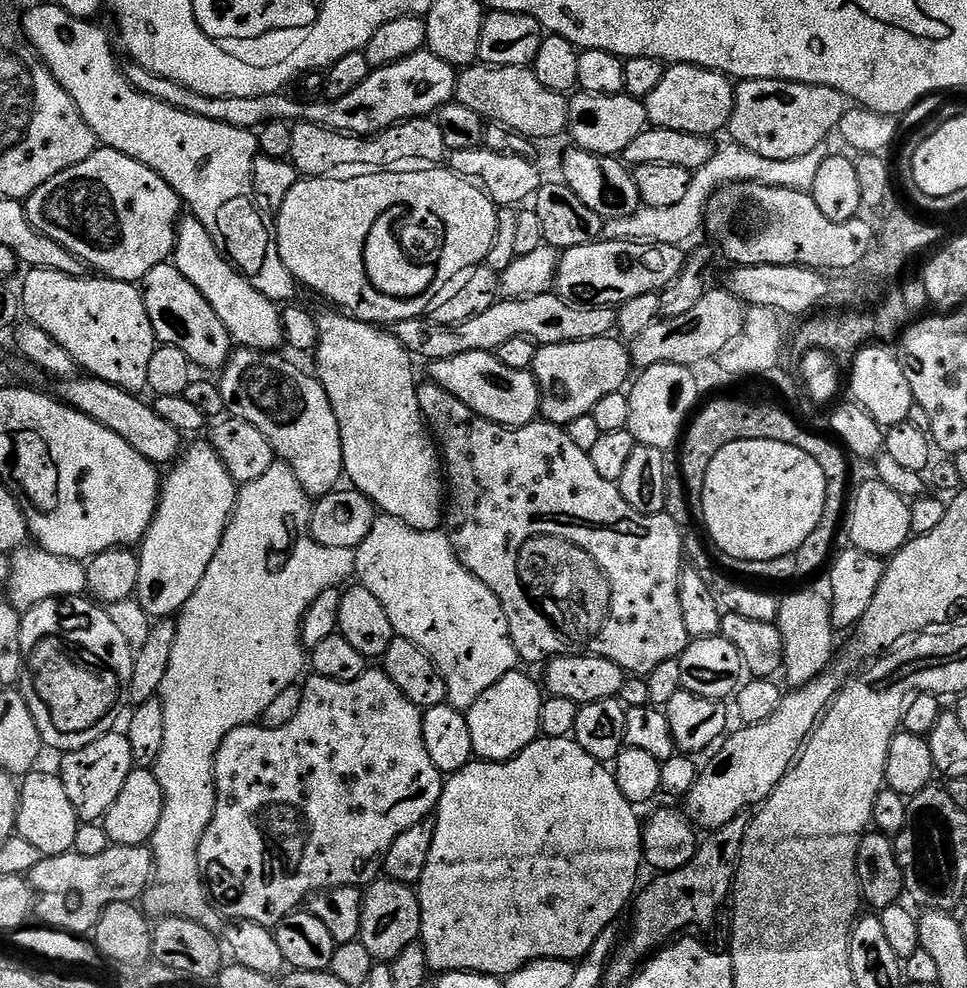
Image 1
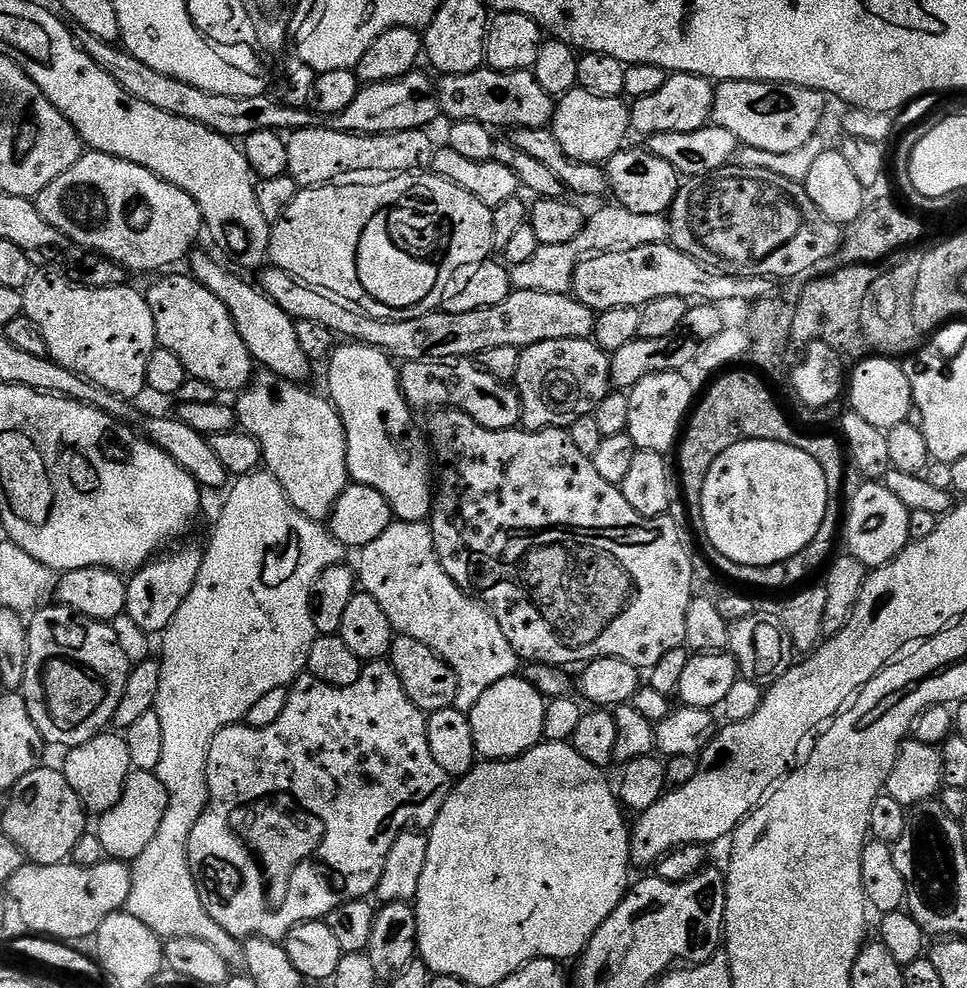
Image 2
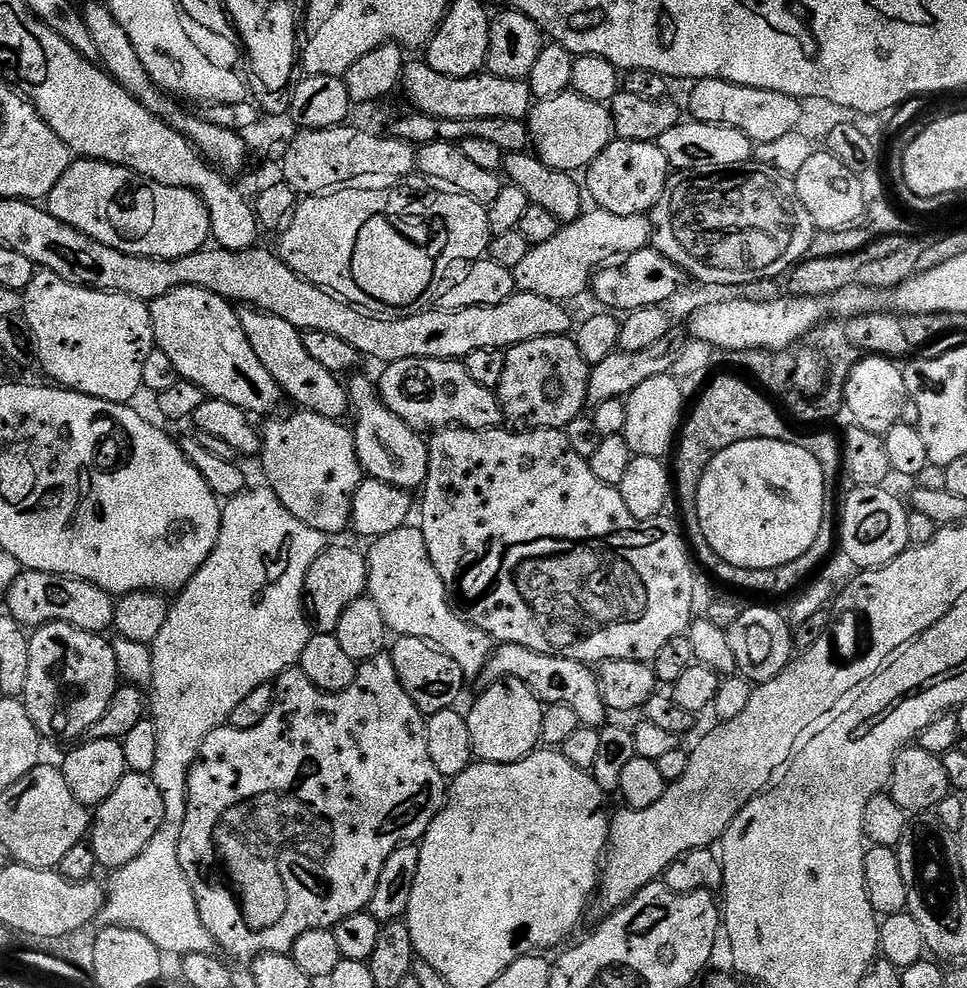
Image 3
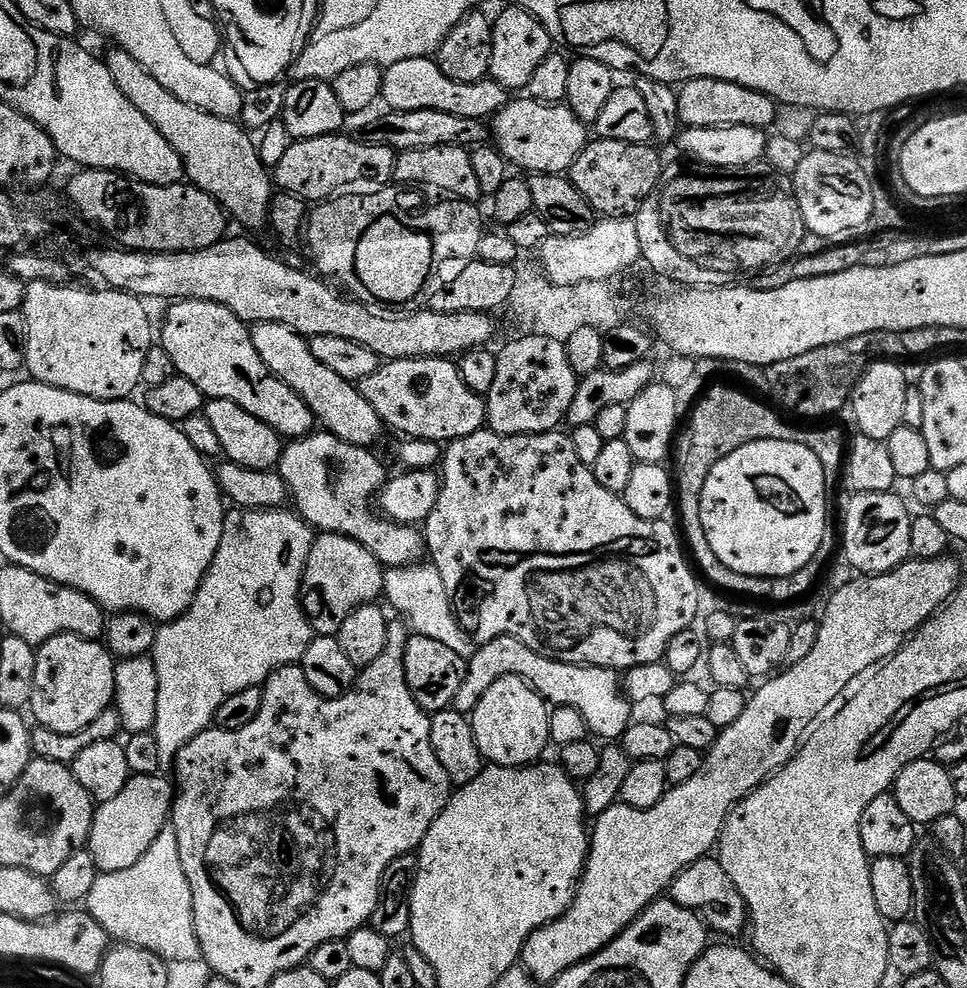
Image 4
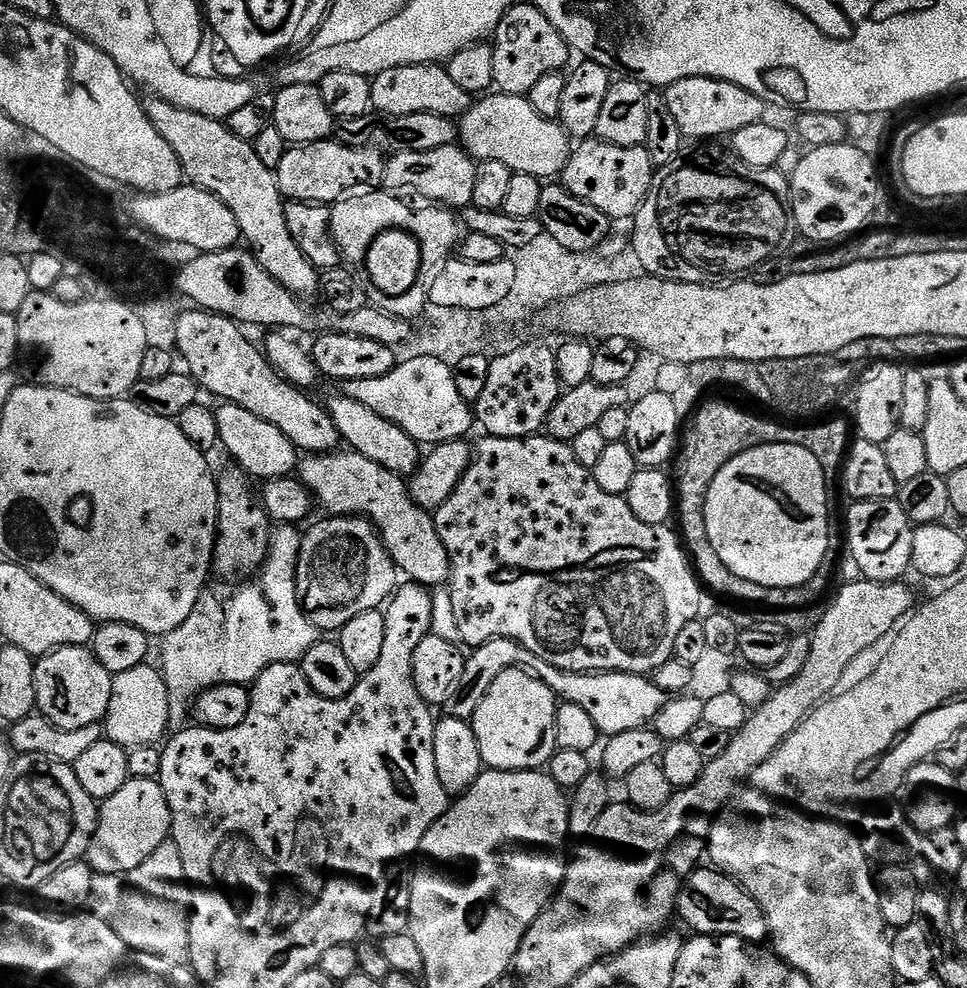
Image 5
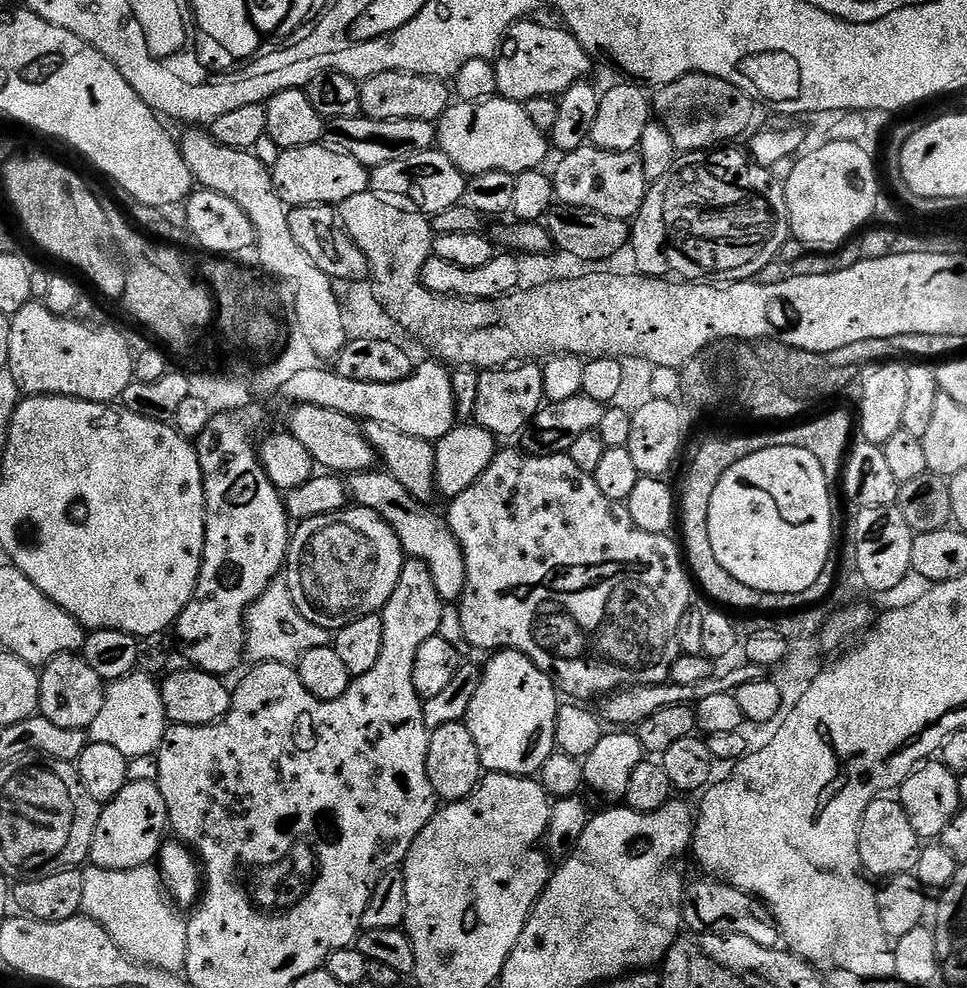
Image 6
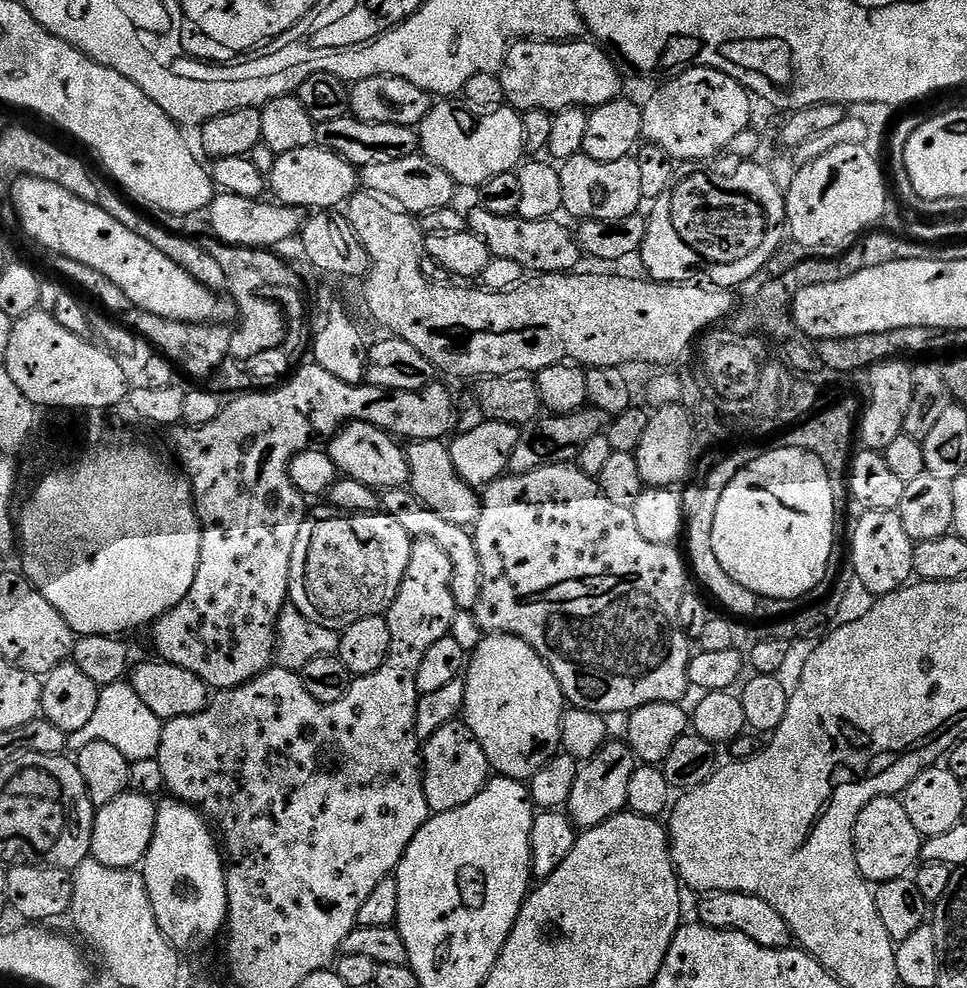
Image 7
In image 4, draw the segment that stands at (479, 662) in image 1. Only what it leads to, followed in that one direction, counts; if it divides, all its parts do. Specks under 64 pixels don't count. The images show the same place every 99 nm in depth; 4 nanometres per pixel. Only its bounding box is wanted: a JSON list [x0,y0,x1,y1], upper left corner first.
[382,562,472,658]

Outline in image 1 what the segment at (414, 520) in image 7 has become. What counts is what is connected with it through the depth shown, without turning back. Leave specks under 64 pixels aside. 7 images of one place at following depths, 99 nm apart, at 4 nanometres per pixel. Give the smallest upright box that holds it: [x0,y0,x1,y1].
[219,347,344,498]

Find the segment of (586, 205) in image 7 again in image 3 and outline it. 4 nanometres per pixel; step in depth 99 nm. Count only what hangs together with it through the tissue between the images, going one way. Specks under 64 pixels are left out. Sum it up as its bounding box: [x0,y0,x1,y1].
[582,138,670,216]

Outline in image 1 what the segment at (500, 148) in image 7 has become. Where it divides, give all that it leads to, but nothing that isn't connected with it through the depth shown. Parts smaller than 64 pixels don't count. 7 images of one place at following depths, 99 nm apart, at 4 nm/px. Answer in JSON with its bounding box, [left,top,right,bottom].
[568,91,649,157]

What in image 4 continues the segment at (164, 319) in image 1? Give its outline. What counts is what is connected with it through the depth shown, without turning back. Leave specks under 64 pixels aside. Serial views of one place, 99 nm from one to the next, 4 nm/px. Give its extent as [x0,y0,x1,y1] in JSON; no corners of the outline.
[158,300,317,441]

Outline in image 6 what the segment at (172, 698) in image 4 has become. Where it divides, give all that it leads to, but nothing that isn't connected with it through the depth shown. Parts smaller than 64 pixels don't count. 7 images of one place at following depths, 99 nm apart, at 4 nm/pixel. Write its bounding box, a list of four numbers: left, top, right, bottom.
[246,582,334,665]

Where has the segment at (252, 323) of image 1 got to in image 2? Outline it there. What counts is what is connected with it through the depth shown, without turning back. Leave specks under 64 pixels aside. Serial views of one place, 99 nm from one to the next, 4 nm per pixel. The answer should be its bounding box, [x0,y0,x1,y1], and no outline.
[191,250,310,381]

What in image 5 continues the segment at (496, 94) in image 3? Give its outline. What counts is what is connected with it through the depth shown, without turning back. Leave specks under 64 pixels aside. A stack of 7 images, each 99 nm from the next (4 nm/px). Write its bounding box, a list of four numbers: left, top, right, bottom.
[371,64,473,118]

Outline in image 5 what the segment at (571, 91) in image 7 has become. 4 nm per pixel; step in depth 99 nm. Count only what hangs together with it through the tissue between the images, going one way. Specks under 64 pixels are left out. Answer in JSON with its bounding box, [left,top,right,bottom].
[491,2,569,96]

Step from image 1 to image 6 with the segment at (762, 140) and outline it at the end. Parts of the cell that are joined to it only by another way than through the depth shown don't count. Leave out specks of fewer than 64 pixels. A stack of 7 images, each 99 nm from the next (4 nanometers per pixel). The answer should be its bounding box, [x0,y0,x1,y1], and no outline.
[654,74,754,153]

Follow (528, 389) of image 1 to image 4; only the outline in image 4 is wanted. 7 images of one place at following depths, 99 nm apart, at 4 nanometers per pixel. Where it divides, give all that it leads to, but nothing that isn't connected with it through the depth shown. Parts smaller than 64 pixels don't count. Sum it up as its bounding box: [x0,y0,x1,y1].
[358,358,488,442]

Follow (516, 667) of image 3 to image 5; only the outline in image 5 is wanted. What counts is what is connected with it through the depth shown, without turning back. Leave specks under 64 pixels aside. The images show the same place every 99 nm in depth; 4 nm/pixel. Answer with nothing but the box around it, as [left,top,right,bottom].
[442,638,669,738]

